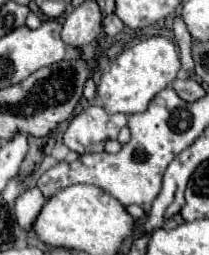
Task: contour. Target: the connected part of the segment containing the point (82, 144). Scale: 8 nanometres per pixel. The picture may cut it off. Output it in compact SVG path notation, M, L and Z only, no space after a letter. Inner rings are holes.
M90 105L70 121L64 145L80 155L103 152L106 141L116 139L124 125L126 115L108 115L102 107Z

